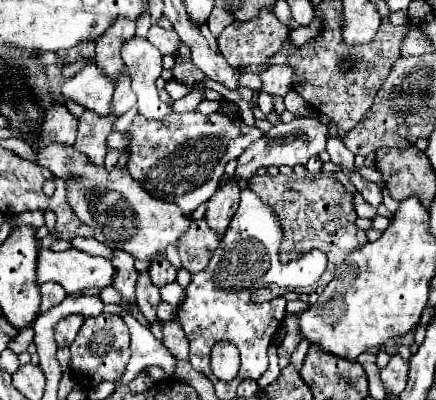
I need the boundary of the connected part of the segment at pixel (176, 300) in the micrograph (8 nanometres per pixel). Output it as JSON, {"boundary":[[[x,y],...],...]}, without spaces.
{"boundary":[[[178,281],[160,287],[160,293],[162,293],[162,301],[170,303],[172,307],[178,307],[184,301],[184,289],[178,285]]]}

